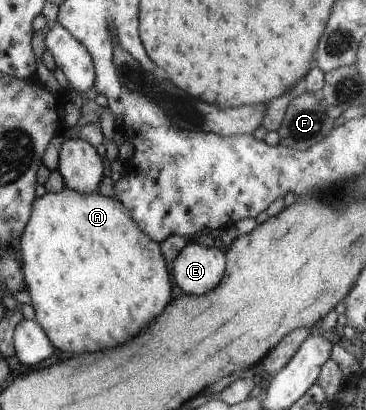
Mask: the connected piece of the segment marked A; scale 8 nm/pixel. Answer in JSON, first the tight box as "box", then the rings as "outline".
{"box":[16,187,170,354],"outline":[[[62,187],[62,190],[58,192],[45,192],[42,196],[35,197],[34,202],[32,202],[30,218],[24,225],[16,247],[20,260],[20,270],[22,270],[22,280],[24,280],[24,289],[28,291],[30,296],[29,304],[34,309],[34,320],[44,331],[52,346],[62,350],[62,352],[82,354],[84,350],[100,350],[100,348],[106,348],[106,346],[112,348],[112,346],[132,338],[134,334],[138,334],[170,302],[170,276],[168,276],[166,262],[162,258],[159,243],[150,240],[144,232],[141,232],[140,228],[134,224],[134,220],[130,218],[130,214],[126,212],[124,206],[114,197],[105,197],[100,195],[99,192],[82,194],[66,187]]]}

